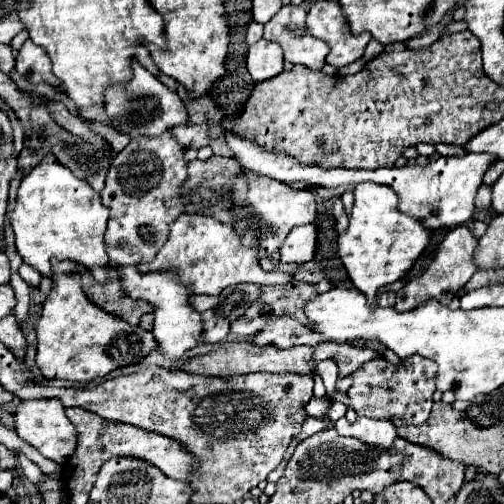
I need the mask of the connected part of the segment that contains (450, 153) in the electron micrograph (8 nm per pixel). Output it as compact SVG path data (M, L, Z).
M444 143L436 145L436 151L438 151L442 157L454 157L454 155L466 155L466 153L468 153L468 151L466 151L464 147L460 147L460 145L444 145Z

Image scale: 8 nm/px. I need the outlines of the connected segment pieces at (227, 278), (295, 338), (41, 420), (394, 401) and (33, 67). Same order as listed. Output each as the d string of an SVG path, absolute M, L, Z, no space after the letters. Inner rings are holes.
M184 213L174 225L170 225L170 239L150 263L150 271L158 269L174 269L196 295L218 295L226 287L238 283L280 283L280 273L264 271L258 263L258 247L244 247L242 237L234 231L234 227L224 225L214 217L190 213Z
M274 317L274 323L258 333L254 337L256 345L274 345L278 349L294 347L294 345L320 345L326 339L320 333L314 333L312 329L306 329L304 325L292 321L292 317Z
M32 399L22 401L18 405L18 411L14 415L16 419L16 433L22 441L30 443L34 449L38 449L46 459L52 459L60 465L64 465L72 453L76 451L76 427L66 417L66 409L62 401L58 399Z
M410 357L400 365L392 365L386 359L368 361L352 373L354 383L348 389L350 405L360 417L364 415L372 419L390 419L392 415L398 415L410 425L422 425L432 409L432 393L436 391L436 371L438 365L434 365L434 361L426 361L424 357Z
M30 39L22 45L22 49L16 55L16 69L30 83L46 81L52 87L58 87L58 81L56 81L56 77L52 73L52 65L50 65L48 53L42 47L34 45Z

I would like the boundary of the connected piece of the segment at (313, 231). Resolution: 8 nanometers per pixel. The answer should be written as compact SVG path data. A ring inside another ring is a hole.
M316 223L294 227L280 247L280 261L282 263L312 261L314 253L316 253L316 239L318 239L318 225Z

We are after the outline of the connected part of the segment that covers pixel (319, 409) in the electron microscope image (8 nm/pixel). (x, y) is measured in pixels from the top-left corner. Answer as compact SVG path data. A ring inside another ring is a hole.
M330 396L323 398L313 397L305 409L308 415L320 419L326 414L326 409L332 400Z

